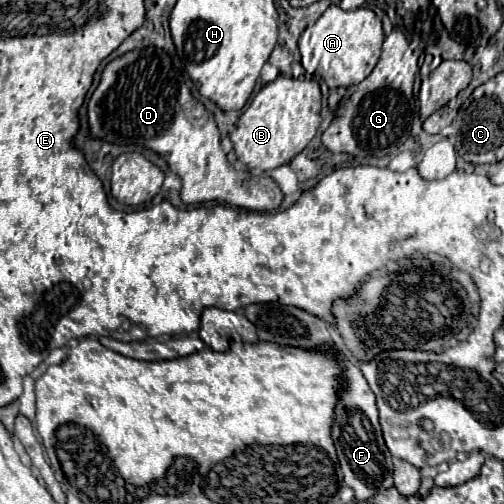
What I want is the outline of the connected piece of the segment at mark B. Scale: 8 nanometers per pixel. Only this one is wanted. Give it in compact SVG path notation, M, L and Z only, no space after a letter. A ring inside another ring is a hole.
M310 75L297 79L278 76L274 82L268 82L254 96L252 104L240 114L230 132L230 140L234 142L234 152L238 160L252 170L260 168L262 172L288 164L314 138L322 122L320 100L320 86Z

